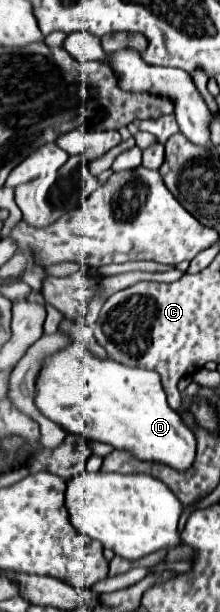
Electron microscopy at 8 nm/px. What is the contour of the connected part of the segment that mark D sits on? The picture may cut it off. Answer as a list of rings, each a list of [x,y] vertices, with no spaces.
[[[73,342],[49,356],[39,380],[35,406],[67,432],[111,444],[137,460],[159,462],[179,472],[193,466],[197,450],[195,434],[183,416],[167,406],[157,372],[129,368],[115,360],[99,360],[85,346]]]

